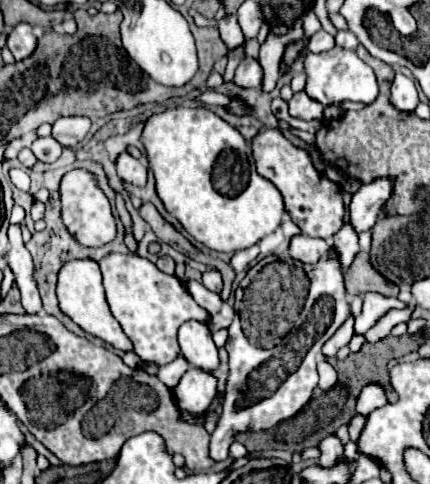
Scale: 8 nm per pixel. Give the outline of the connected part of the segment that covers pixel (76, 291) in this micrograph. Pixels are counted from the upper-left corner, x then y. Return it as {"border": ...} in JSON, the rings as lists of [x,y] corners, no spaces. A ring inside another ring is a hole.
{"border":[[[71,260],[71,262],[63,264],[63,268],[59,272],[59,282],[57,282],[57,298],[59,298],[61,310],[77,326],[81,326],[87,334],[101,338],[107,344],[111,344],[113,348],[119,348],[123,352],[133,350],[133,342],[125,336],[121,324],[113,318],[113,314],[109,310],[109,304],[105,300],[103,282],[101,282],[101,270],[99,270],[97,262],[93,262],[93,260]]]}

